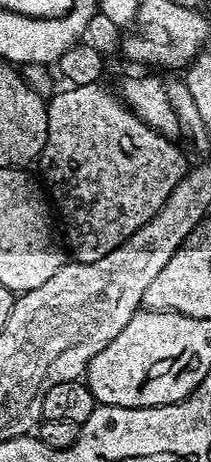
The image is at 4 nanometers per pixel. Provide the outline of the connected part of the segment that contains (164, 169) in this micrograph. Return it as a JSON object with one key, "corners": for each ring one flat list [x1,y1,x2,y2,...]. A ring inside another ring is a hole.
{"corners":[[104,84,63,89,46,102,48,135,38,159,39,177,55,213,58,218,60,213,68,229,67,249,70,254,72,249,71,257,78,262,93,262,102,260,106,252,114,252,114,248,121,246,159,212,170,192,188,173,190,162,184,159,183,152,175,146,177,143,173,139,144,123]]}

